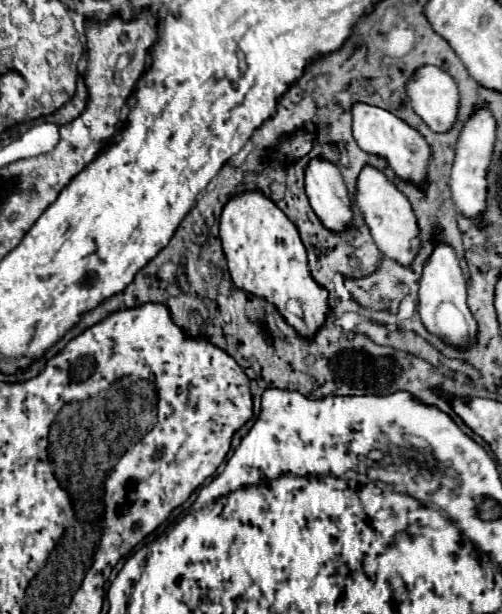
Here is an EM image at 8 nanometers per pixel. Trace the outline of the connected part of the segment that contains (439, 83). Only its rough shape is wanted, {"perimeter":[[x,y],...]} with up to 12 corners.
{"perimeter":[[437,66],[405,84],[415,114],[445,132],[457,116],[457,84]]}

